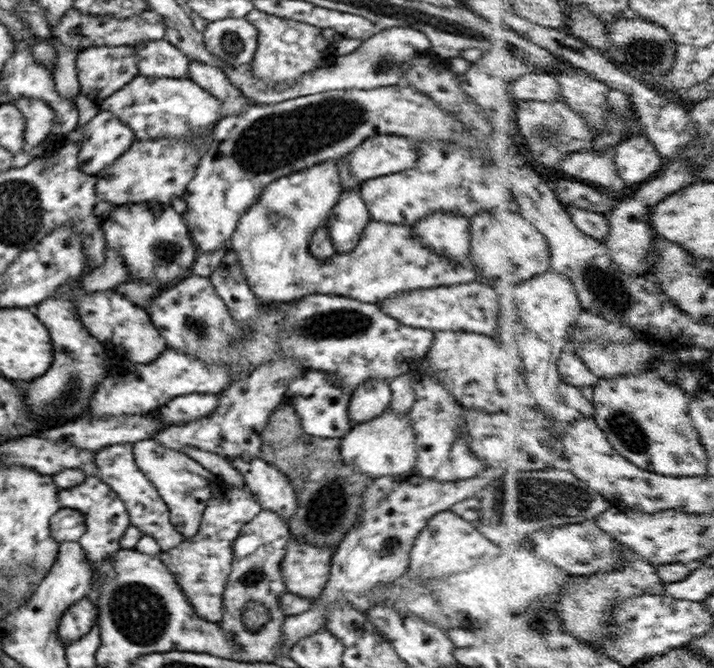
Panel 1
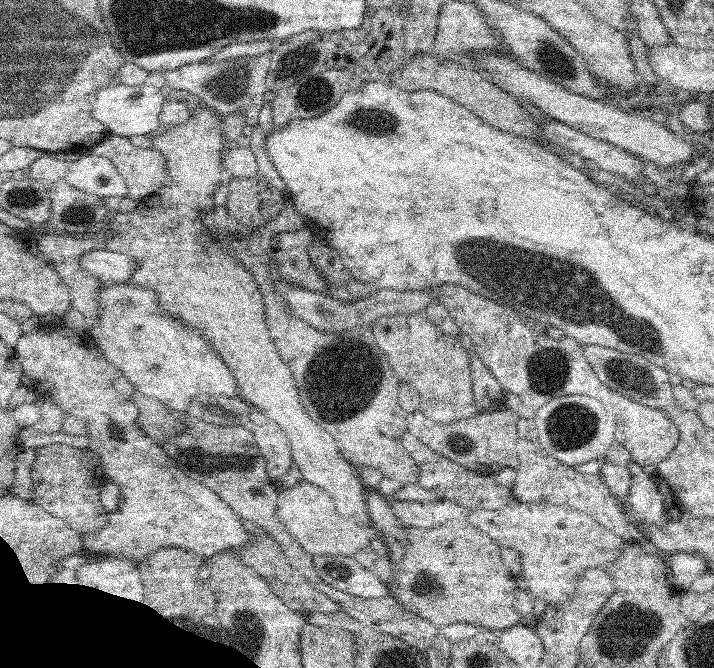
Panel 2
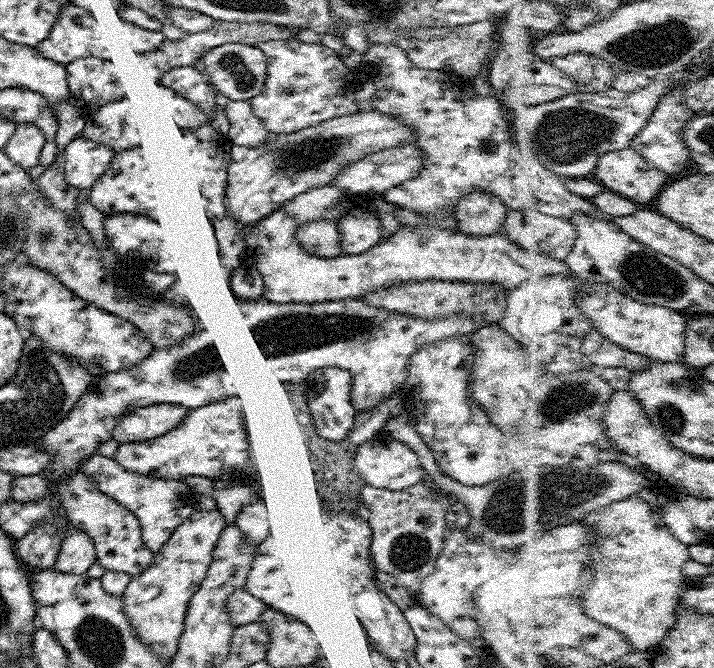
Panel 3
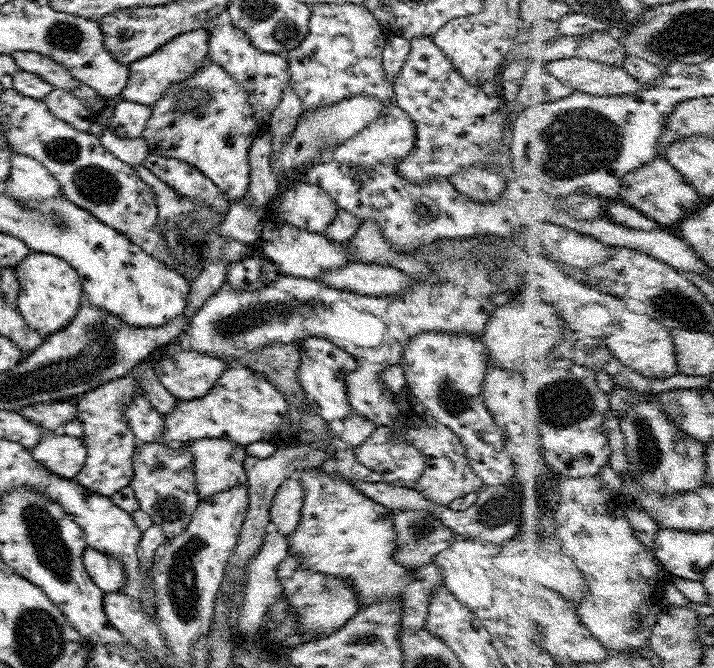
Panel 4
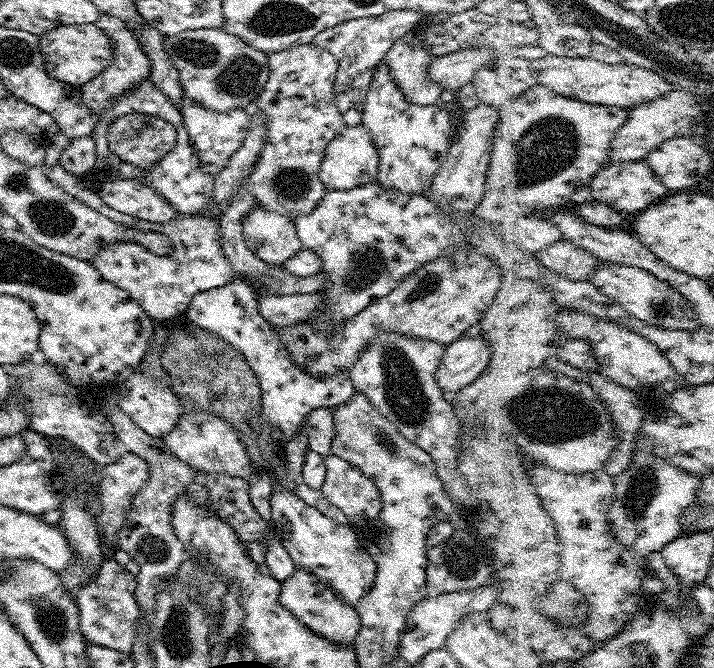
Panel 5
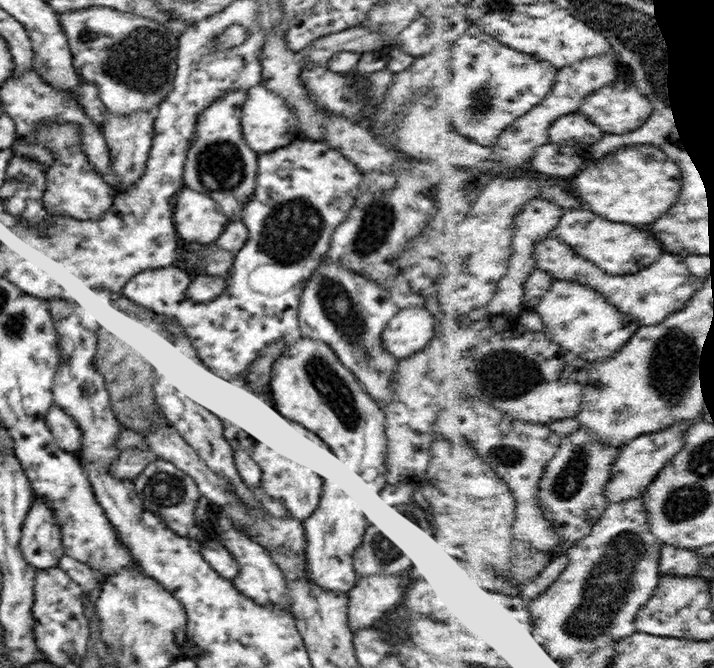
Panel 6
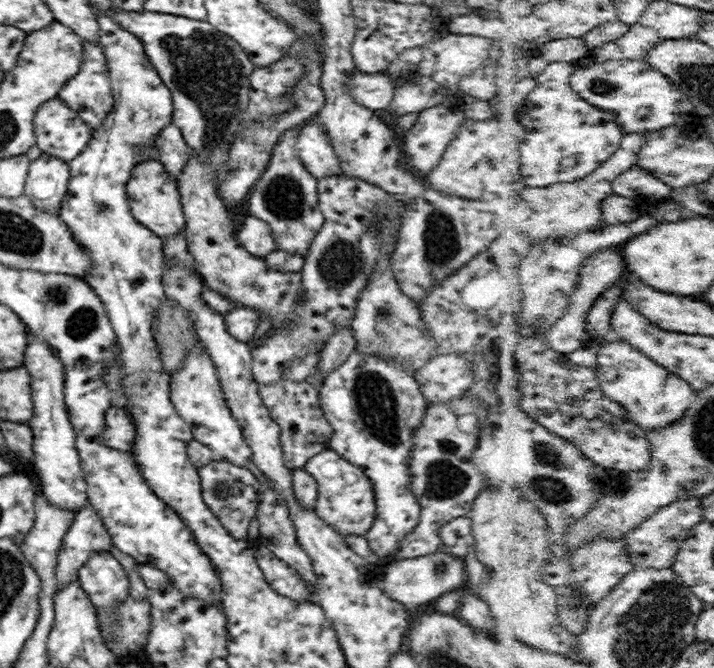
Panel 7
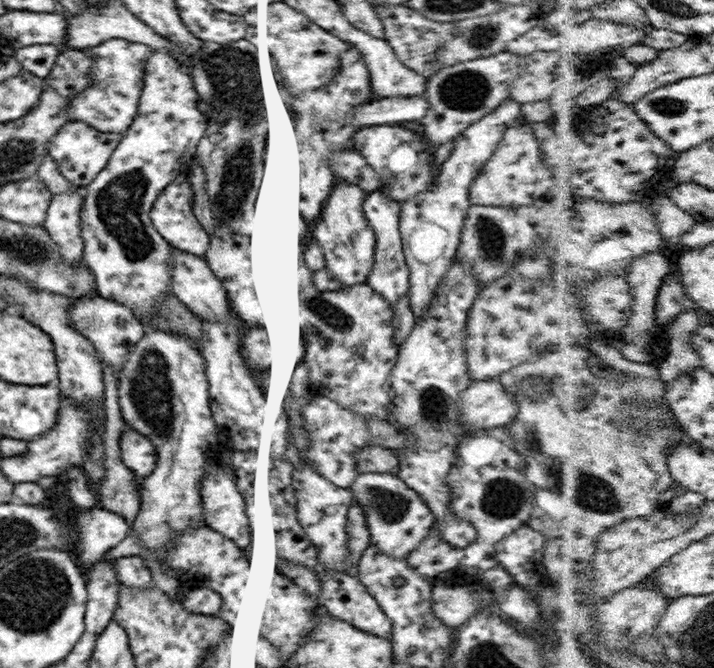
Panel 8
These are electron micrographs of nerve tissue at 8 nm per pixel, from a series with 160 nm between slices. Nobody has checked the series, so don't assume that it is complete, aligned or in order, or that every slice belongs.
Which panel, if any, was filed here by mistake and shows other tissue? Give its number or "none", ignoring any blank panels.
2

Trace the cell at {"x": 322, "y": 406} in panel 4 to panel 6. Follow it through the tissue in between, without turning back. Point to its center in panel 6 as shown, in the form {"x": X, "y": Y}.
{"x": 304, "y": 191}

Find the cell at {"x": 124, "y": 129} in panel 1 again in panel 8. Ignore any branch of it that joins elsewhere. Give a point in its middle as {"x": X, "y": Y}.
{"x": 63, "y": 221}

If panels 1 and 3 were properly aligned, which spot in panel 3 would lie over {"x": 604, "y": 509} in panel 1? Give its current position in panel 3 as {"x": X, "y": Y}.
{"x": 635, "y": 486}

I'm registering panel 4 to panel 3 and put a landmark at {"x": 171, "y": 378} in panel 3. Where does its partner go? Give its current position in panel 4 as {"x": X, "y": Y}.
{"x": 216, "y": 332}

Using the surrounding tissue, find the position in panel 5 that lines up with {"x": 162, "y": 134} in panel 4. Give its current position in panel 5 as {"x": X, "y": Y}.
{"x": 120, "y": 165}

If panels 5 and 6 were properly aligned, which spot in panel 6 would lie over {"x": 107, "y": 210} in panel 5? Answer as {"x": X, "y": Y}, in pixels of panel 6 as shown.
{"x": 36, "y": 211}

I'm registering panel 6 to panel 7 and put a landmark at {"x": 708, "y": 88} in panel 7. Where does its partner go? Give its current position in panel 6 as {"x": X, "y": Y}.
{"x": 634, "y": 32}

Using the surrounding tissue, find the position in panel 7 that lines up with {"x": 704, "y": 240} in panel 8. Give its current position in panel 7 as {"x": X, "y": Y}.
{"x": 649, "y": 228}

